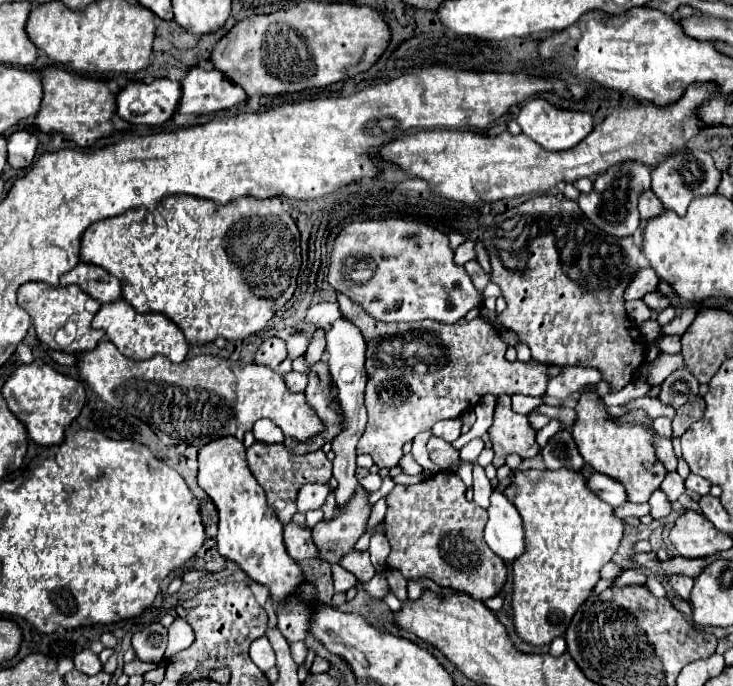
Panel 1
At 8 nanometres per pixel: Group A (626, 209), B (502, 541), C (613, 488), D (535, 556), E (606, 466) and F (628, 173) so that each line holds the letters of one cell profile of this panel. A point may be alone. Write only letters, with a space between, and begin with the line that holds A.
A F
B
C
D
E

